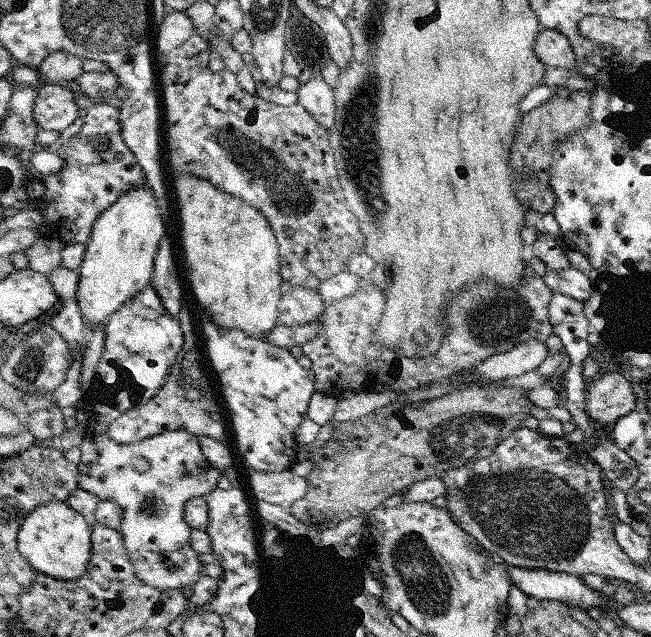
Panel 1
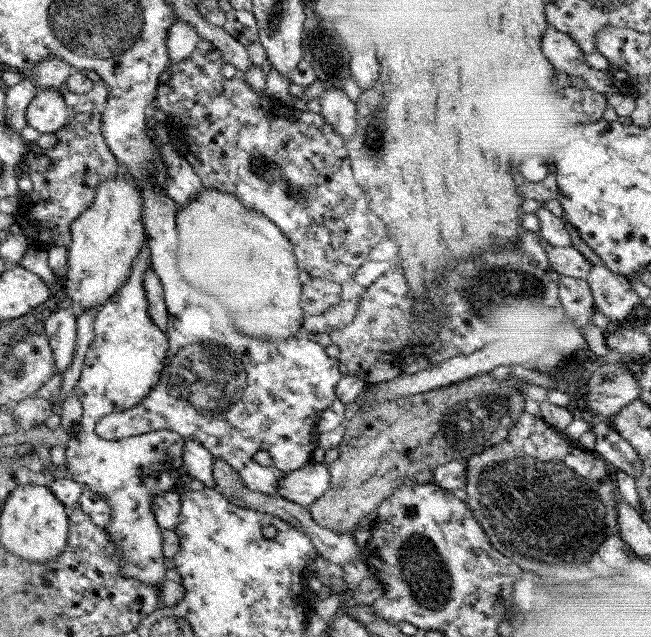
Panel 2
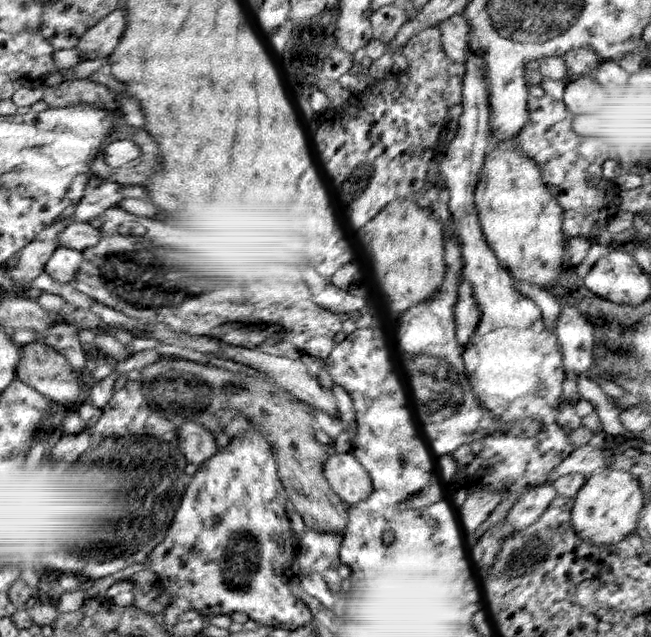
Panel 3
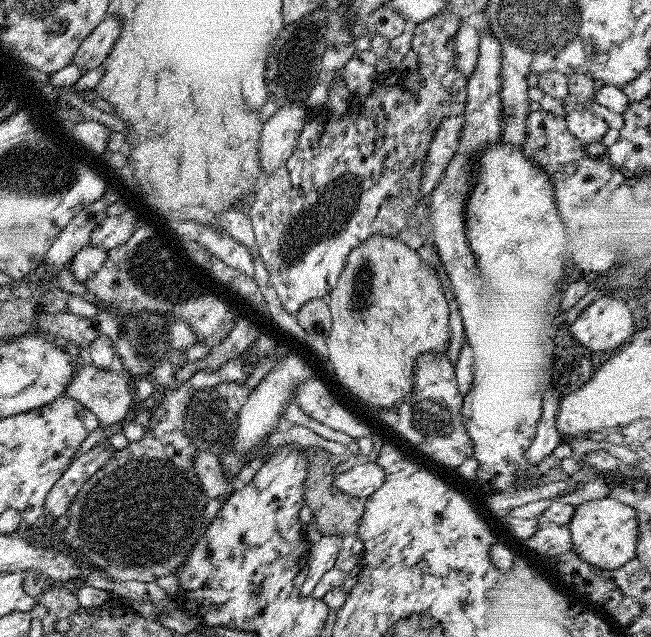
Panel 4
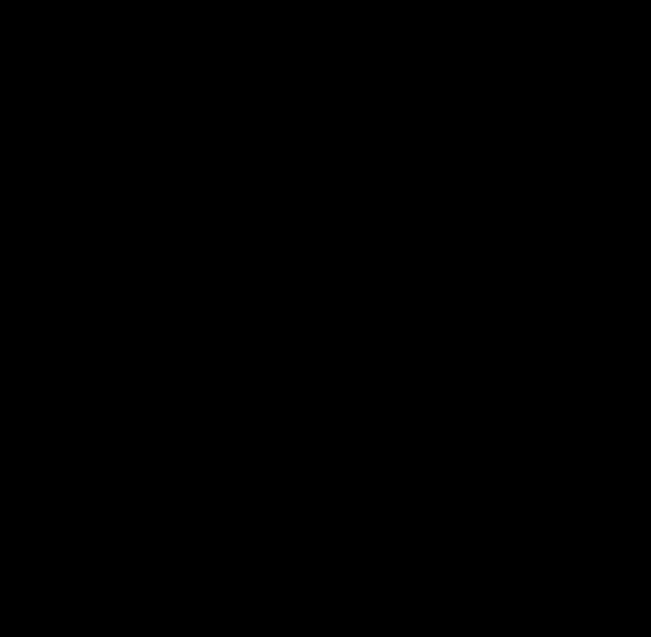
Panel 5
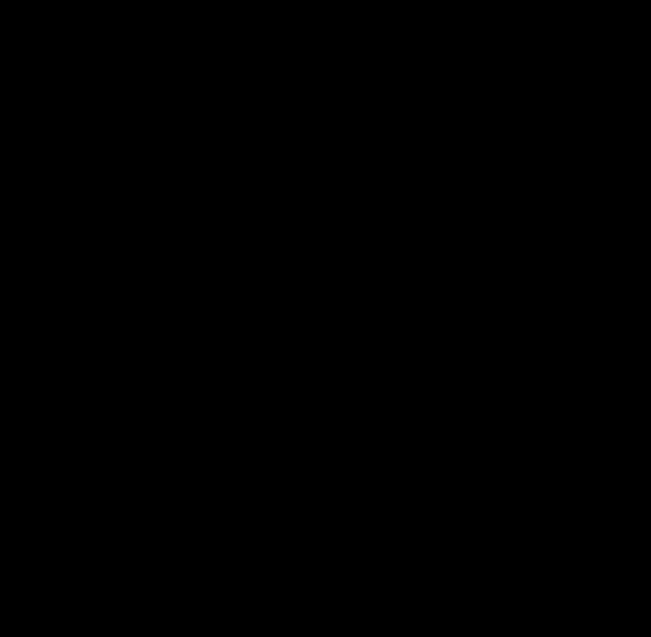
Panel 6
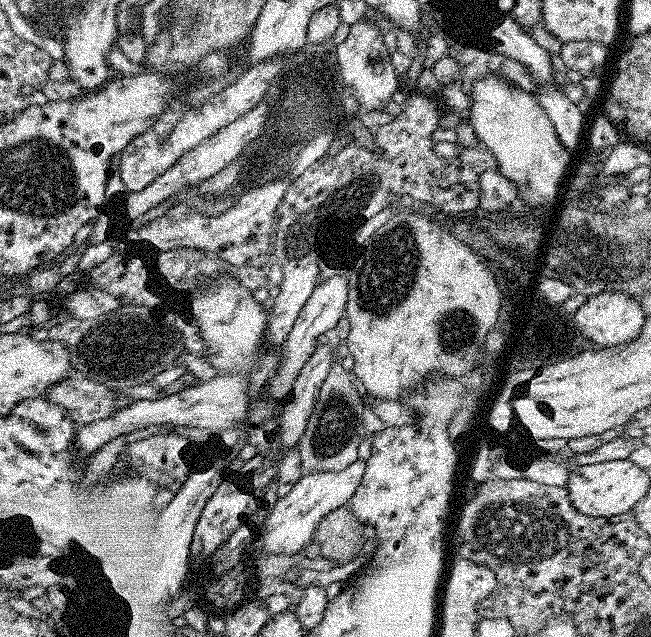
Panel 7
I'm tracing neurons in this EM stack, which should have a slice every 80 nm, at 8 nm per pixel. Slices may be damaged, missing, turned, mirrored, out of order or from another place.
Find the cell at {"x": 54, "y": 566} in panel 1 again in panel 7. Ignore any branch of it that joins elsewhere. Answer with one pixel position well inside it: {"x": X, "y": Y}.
{"x": 605, "y": 489}

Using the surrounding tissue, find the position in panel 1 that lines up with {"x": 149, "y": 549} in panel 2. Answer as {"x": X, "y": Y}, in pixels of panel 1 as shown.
{"x": 175, "y": 545}

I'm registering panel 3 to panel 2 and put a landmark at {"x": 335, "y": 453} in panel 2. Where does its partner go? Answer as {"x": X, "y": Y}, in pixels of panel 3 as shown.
{"x": 324, "y": 438}

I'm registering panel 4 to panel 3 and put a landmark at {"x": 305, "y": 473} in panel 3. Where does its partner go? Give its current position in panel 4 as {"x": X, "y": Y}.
{"x": 325, "y": 487}

